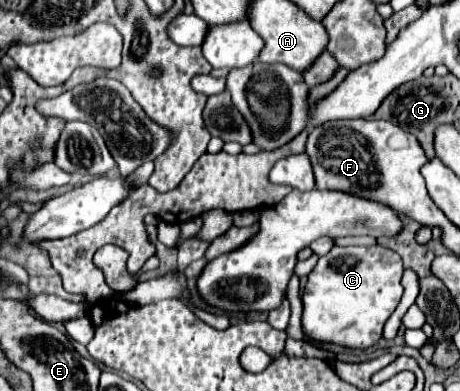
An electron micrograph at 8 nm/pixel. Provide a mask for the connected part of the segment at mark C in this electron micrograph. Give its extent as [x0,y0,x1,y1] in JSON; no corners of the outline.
[301,245,403,349]

